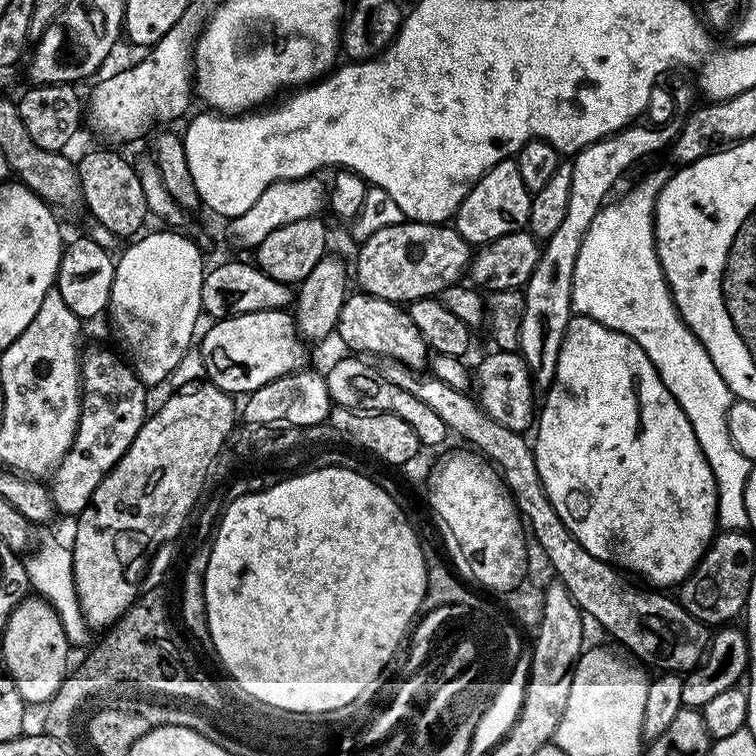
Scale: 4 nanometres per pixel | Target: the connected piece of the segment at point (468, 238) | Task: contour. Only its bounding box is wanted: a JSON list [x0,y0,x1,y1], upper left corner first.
[454,158,532,246]

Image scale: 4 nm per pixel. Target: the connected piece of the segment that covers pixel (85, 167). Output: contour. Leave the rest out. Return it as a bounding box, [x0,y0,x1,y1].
[76,148,150,238]

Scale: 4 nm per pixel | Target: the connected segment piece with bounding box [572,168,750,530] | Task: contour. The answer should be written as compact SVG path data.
M654 169L621 200L605 203L594 222L590 222L574 266L572 306L579 315L602 322L602 326L618 330L642 346L666 390L674 394L678 406L690 418L694 438L698 438L698 446L706 462L710 462L718 490L719 527L744 530L748 528L744 491L750 462L732 445L730 438L728 411L734 397L710 354L706 354L706 346L702 346L680 317L656 253L656 203L669 175L669 169Z

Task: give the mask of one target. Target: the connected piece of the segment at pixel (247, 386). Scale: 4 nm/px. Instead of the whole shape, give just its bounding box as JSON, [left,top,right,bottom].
[198,310,309,394]

